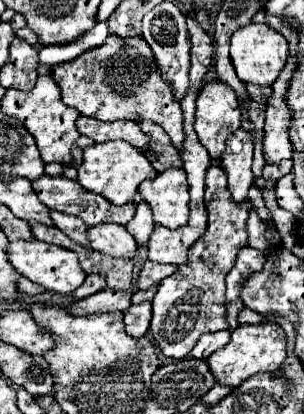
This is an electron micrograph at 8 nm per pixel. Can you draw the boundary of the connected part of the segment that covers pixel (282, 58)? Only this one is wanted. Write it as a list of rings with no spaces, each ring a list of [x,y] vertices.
[[[248,24],[246,28],[238,28],[230,40],[230,58],[236,68],[236,74],[246,84],[272,86],[282,72],[288,56],[286,38],[280,32],[274,32],[268,24]]]

